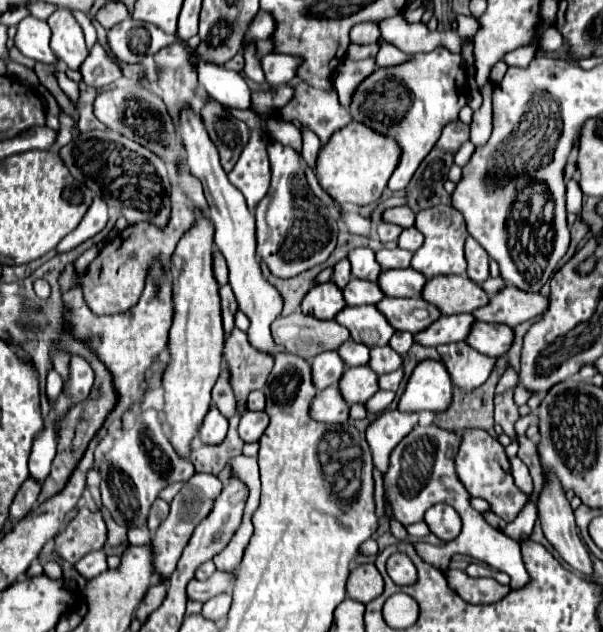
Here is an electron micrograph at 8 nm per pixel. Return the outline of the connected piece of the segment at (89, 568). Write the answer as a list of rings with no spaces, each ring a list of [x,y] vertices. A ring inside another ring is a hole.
[[[99,550],[99,552],[91,552],[87,554],[83,560],[79,560],[75,564],[75,570],[79,570],[79,574],[83,574],[87,580],[99,576],[101,572],[107,570],[107,556]]]

